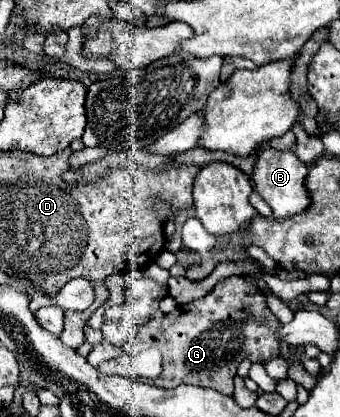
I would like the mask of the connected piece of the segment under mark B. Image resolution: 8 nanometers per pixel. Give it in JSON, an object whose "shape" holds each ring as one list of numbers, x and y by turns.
{"shape":[[265,147,263,151,259,151,257,165,253,171,253,183,259,191,259,195,273,209,273,217,289,219,289,217,295,217,295,215,309,209,311,197,309,197,309,191,305,187,307,173,309,173,309,167,305,163,301,163,297,159,297,155,291,151,277,151,273,147]]}

